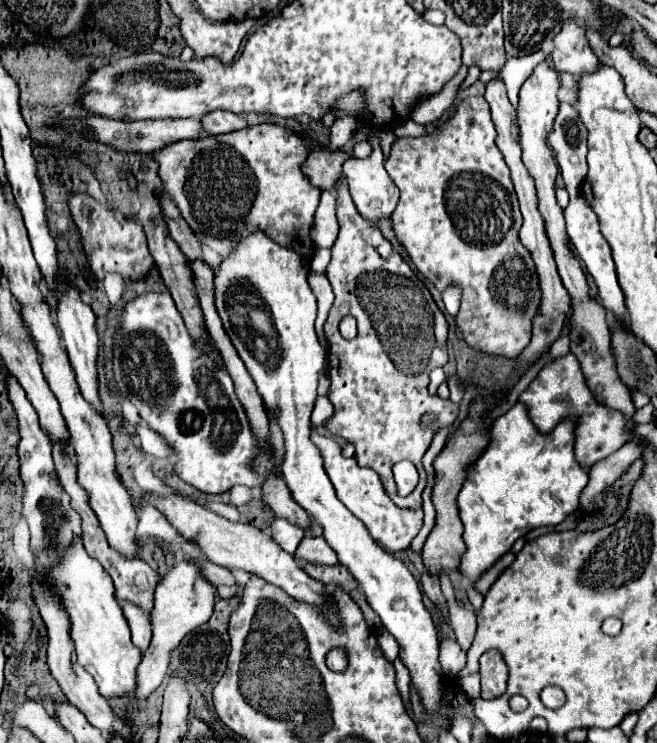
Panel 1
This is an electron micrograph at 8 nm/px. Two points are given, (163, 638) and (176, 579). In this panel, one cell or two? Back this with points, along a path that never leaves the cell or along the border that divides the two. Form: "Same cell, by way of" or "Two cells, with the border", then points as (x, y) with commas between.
Same cell, by way of (175, 609)

